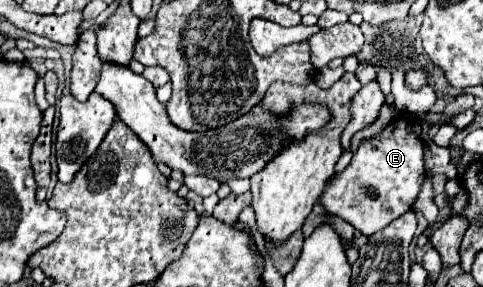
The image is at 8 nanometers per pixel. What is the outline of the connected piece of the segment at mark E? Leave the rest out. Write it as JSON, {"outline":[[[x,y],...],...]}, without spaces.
{"outline":[[[398,116],[374,136],[374,140],[362,142],[348,168],[330,180],[320,202],[330,214],[340,216],[368,236],[406,214],[416,202],[424,180],[426,168],[422,138],[414,132],[408,116]]]}

